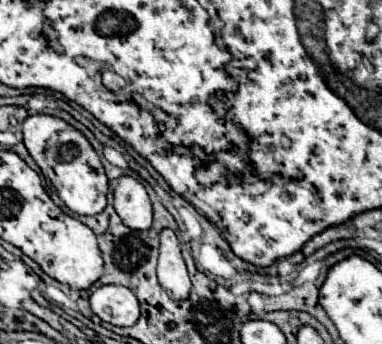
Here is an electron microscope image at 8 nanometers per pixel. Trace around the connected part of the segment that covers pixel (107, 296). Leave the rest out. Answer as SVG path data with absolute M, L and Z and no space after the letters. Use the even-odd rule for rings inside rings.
M102 285L90 297L92 311L106 323L132 327L140 317L136 295L122 285Z

